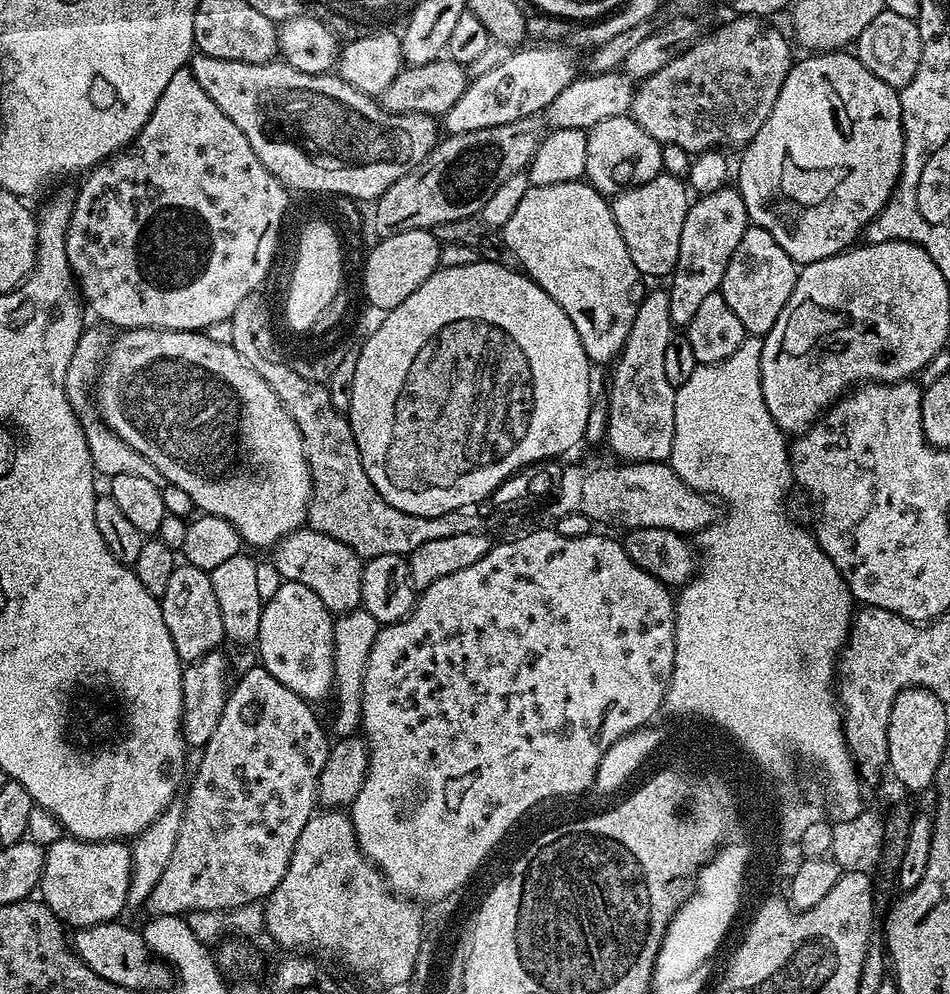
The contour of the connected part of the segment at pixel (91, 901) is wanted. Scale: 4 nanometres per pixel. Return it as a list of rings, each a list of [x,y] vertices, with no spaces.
[[[64,834],[60,840],[47,845],[38,892],[44,905],[73,929],[115,921],[132,887],[132,850],[127,843],[73,840]]]

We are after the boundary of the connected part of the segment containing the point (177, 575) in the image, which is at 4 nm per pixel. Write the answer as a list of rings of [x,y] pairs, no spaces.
[[[187,562],[177,563],[174,574],[170,574],[170,583],[158,599],[162,622],[166,622],[170,638],[174,638],[174,648],[178,650],[181,661],[200,660],[206,654],[217,651],[220,643],[225,643],[222,610],[218,610],[218,598],[214,594],[214,582],[209,573]]]

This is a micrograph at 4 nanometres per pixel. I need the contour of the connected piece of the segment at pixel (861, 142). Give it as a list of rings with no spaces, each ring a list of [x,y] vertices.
[[[837,50],[805,56],[808,56],[805,60],[797,59],[786,74],[786,82],[778,94],[778,102],[774,102],[770,118],[762,122],[762,130],[758,130],[751,142],[744,145],[744,157],[740,160],[740,184],[738,183],[740,196],[746,202],[749,221],[755,227],[765,228],[774,238],[774,242],[778,242],[778,246],[782,246],[782,250],[786,250],[786,254],[790,254],[790,258],[800,266],[837,256],[853,247],[861,239],[866,225],[888,204],[892,191],[900,181],[900,168],[904,165],[904,127],[899,91],[882,82],[882,78],[874,78],[874,74],[870,74],[870,70],[866,70],[866,66],[862,66],[860,59],[851,51]]]

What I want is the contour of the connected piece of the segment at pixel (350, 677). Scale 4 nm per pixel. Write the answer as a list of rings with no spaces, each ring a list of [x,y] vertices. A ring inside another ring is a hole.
[[[363,606],[353,612],[337,615],[334,620],[334,701],[336,700],[336,717],[332,720],[331,731],[337,737],[353,735],[360,728],[360,699],[364,685],[364,671],[370,654],[370,646],[374,646],[374,638],[382,625],[373,618]]]

